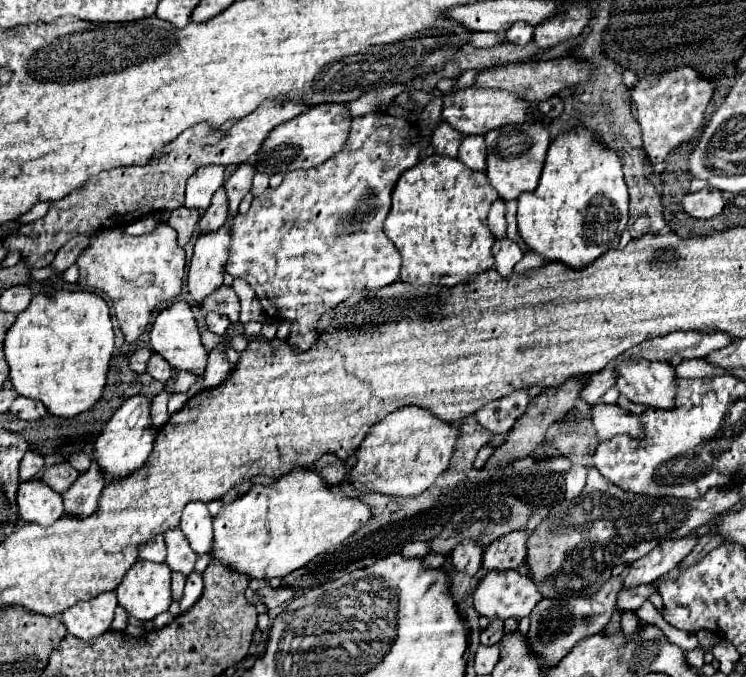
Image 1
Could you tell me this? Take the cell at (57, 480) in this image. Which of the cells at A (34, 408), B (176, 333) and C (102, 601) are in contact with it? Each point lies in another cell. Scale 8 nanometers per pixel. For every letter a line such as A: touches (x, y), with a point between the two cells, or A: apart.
A: apart
B: apart
C: apart

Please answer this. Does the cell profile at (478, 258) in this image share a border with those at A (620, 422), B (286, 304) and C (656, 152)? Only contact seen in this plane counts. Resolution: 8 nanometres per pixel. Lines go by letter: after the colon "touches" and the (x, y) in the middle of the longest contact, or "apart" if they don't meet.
A: apart
B: touches (386, 218)
C: apart

